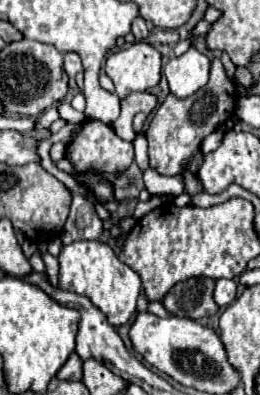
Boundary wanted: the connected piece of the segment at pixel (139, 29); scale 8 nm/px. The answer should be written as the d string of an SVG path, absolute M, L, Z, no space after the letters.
M137 16L137 18L133 20L133 24L131 24L131 32L133 32L135 40L145 40L145 38L149 36L147 24L145 24L145 20L143 20L141 16Z

